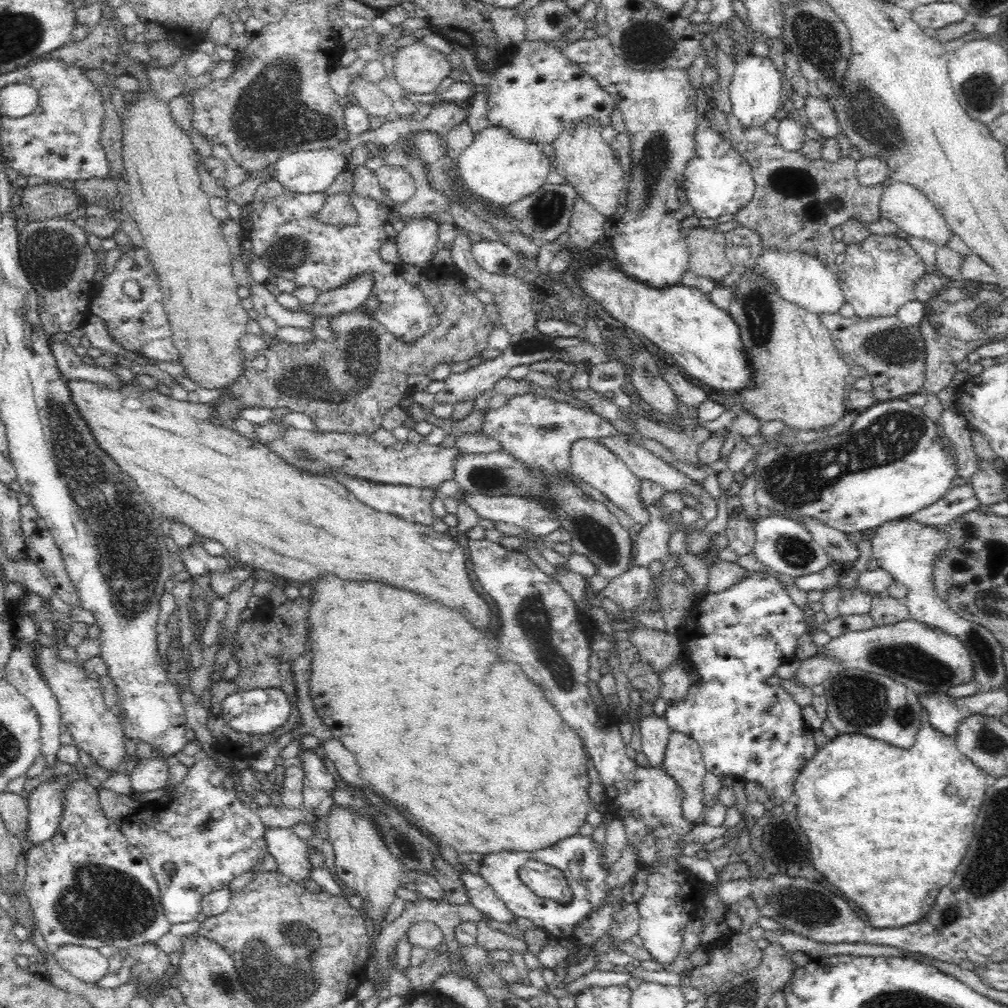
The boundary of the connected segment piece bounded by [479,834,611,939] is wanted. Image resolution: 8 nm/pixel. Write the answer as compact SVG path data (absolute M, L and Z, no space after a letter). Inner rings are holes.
M574 835L548 846L536 852L492 852L484 855L480 861L479 876L494 890L496 896L506 905L507 910L515 918L528 918L534 928L542 928L550 938L572 939L574 928L588 918L590 914L606 906L606 898L610 888L607 886L607 877L610 869L604 867L606 857L596 846L596 840L590 836ZM528 860L539 860L548 866L559 868L564 872L568 886L572 889L572 900L558 902L550 898L542 898L534 895L534 892L527 889L519 878L519 870Z

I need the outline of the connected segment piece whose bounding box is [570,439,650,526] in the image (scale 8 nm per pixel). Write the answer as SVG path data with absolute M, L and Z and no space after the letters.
M580 439L576 440L570 448L571 468L570 473L602 492L606 498L609 498L620 508L624 510L636 524L648 524L650 520L650 511L647 505L642 503L641 488L639 479L626 465L625 462L616 456L609 448L600 444L597 440Z

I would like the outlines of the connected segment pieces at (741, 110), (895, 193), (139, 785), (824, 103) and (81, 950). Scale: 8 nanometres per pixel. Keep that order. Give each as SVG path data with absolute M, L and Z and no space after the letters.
M745 53L735 62L735 72L729 86L729 96L733 112L732 116L740 121L742 127L762 127L774 114L782 108L781 91L786 87L780 70L774 66L770 57Z
M891 182L884 187L880 202L880 216L891 220L898 229L910 236L935 242L939 248L947 246L952 234L946 219L938 212L932 201L917 188L904 182Z
M158 757L139 760L129 776L131 789L139 794L164 789L170 782L170 767L171 763Z
M807 96L803 112L808 117L809 126L816 128L823 138L834 138L841 132L835 112L826 98Z
M63 944L53 950L57 963L84 983L95 984L108 972L108 958L98 949L76 944Z

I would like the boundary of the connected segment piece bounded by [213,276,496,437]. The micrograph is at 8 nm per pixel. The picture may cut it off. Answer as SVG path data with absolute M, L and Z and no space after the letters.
M422 276L420 278L420 282L418 284L420 290L424 294L424 297L429 301L429 304L434 306L436 313L439 315L439 324L434 328L431 332L428 332L426 336L420 338L420 340L415 343L406 343L402 340L396 338L396 336L392 335L388 330L377 320L374 318L374 314L365 314L365 310L354 310L352 312L348 312L348 314L340 314L331 319L330 329L332 333L334 333L334 339L331 342L325 342L324 340L315 339L313 342L307 344L286 344L279 343L276 346L268 348L268 354L266 357L268 358L268 366L263 371L258 371L253 369L251 366L246 366L245 371L234 381L234 384L231 386L232 396L230 399L226 399L225 396L222 395L222 398L225 400L218 404L217 402L213 403L213 406L217 408L217 416L214 418L214 421L218 424L224 425L226 428L234 428L233 420L236 417L241 417L241 409L242 408L268 408L269 410L277 409L277 408L286 408L289 409L290 412L302 413L311 418L313 423L315 424L315 428L322 430L323 432L357 432L358 434L367 434L368 436L372 436L373 432L376 432L380 426L380 422L382 422L382 418L384 418L384 414L391 410L394 406L400 404L401 400L406 398L406 396L411 396L416 390L414 387L408 385L406 379L410 374L426 374L432 375L433 369L440 362L447 362L450 366L462 361L468 361L474 356L479 356L482 351L484 351L488 345L488 338L492 333L492 330L496 328L495 324L493 324L488 316L486 316L485 312L485 304L482 304L476 296L474 292L471 292L468 288L466 288L465 284L462 282L458 282L456 278L448 278L448 276L440 276L440 278L428 278L428 276Z

